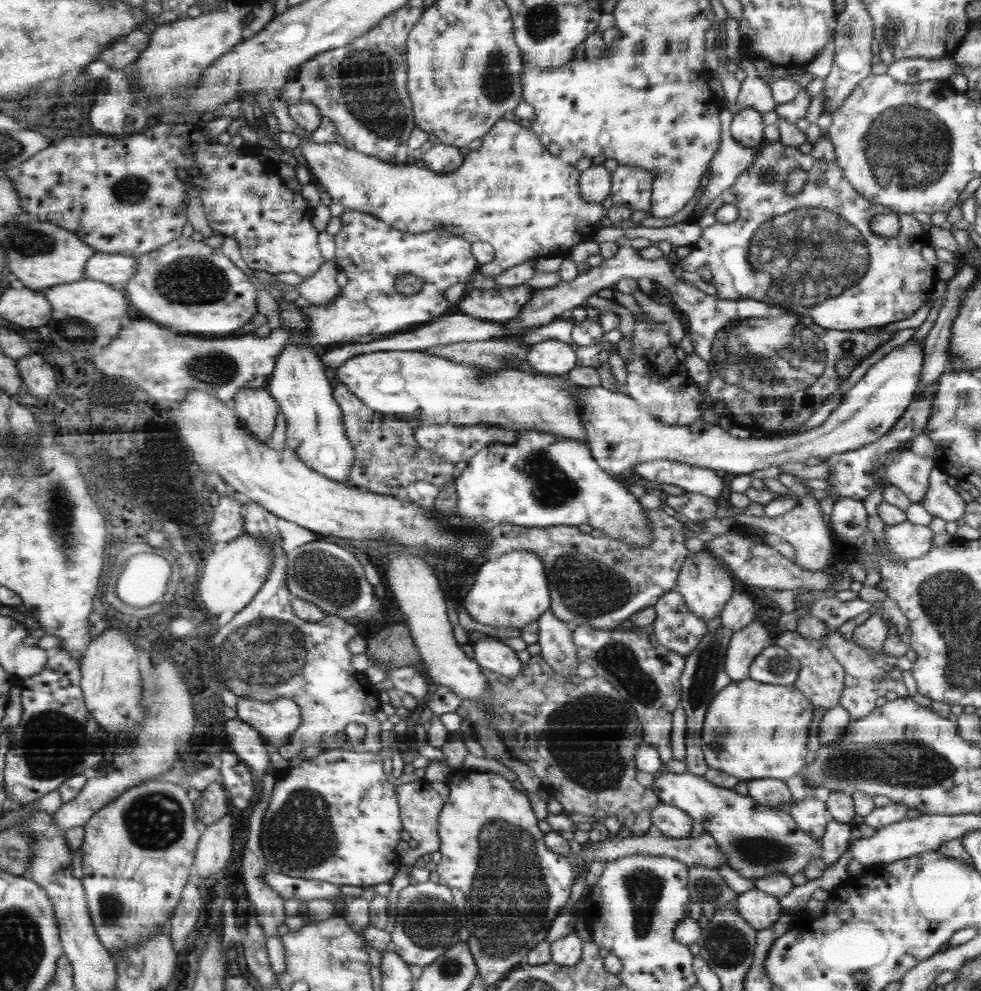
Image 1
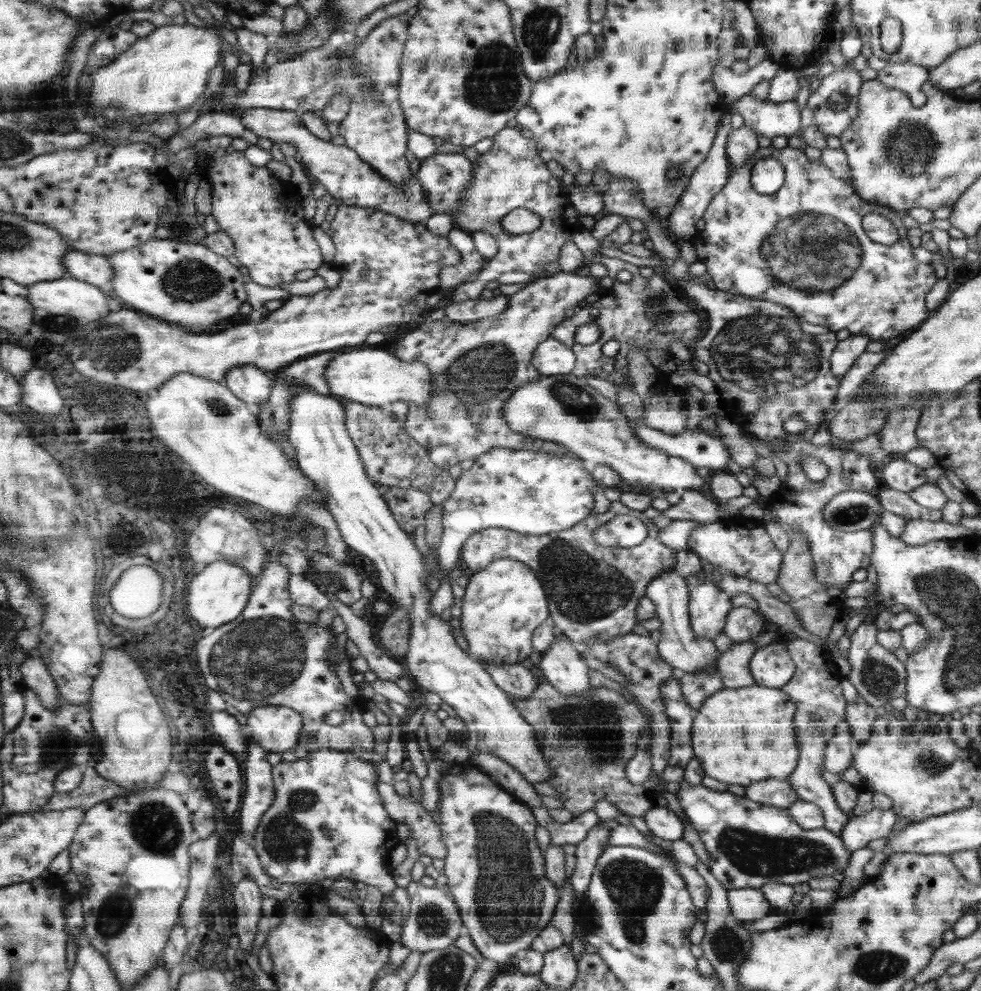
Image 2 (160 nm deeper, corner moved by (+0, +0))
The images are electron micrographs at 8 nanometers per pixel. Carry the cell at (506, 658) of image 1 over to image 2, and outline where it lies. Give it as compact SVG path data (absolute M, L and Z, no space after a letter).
M480 660L484 662L487 670L491 673L491 678L495 680L499 688L515 696L515 698L530 698L531 694L536 690L536 682L532 678L531 670L524 667L522 664L506 664L505 662L485 662L485 660Z

